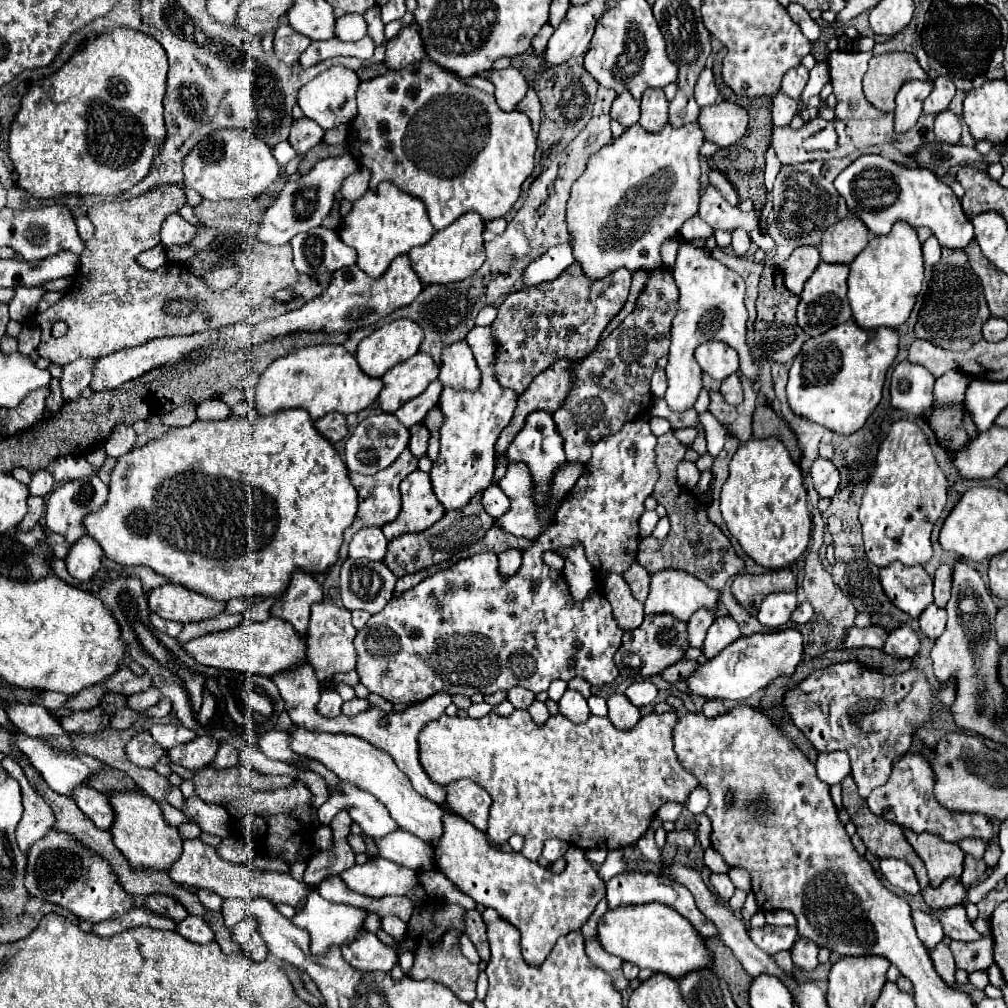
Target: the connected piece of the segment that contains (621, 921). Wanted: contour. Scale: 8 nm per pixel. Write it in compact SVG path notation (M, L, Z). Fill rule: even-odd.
M662 903L622 905L608 909L598 921L596 937L606 953L616 955L640 969L650 969L654 973L660 971L674 979L686 975L688 971L708 967L712 961L704 947L704 939L692 929L692 925L680 913Z

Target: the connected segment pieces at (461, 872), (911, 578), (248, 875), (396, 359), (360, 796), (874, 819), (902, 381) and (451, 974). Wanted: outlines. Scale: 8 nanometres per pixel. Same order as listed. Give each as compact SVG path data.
M450 811L444 813L442 821L442 837L432 843L436 869L478 905L496 909L520 931L522 955L528 965L542 965L558 937L578 931L588 921L594 907L606 897L604 881L586 861L582 849L568 849L564 855L566 869L560 875L552 875L520 853L496 851L482 831Z
M888 565L880 569L880 583L890 601L912 619L932 603L932 577L920 565Z
M200 839L184 841L182 857L172 865L172 869L168 873L180 885L188 885L188 887L196 887L196 889L202 889L202 887L212 889L224 899L232 899L232 897L242 897L242 899L266 897L274 905L290 905L296 911L300 911L302 905L306 905L306 897L310 895L310 891L314 891L312 887L308 887L302 881L296 881L288 873L262 871L262 869L252 869L248 865L234 865L234 863L228 863L228 861L222 861L216 855L214 847L200 843Z
M396 319L360 341L356 349L356 361L366 375L382 377L390 367L418 353L420 345L420 325L410 319Z
M342 783L340 791L330 791L330 799L318 809L318 821L322 825L330 825L332 817L340 809L346 809L352 821L358 823L362 833L368 837L382 839L400 829L398 823L392 821L388 809L376 797L348 783Z
M850 775L842 781L842 803L844 803L844 809L848 811L850 819L854 821L854 825L856 825L856 829L858 829L858 835L860 835L860 839L864 841L866 849L868 849L870 853L874 853L876 857L894 857L894 859L902 859L902 861L906 861L906 863L914 869L914 873L916 873L916 877L918 877L918 883L920 883L920 889L924 891L926 885L928 885L928 877L926 877L924 863L922 863L922 859L916 855L916 851L912 849L912 845L906 841L902 827L898 827L898 825L890 825L890 821L884 821L882 817L870 813L866 801L858 797L856 783L854 783L854 779L852 779Z
M908 361L898 363L890 383L892 407L922 419L924 413L932 407L934 381L936 379L924 367L912 365Z
M428 899L428 903L436 905L438 911L434 915L436 919L436 929L428 935L421 935L417 938L418 951L416 951L416 959L410 971L409 977L413 979L430 979L430 981L438 981L442 985L446 985L458 999L472 1003L476 999L476 977L478 977L478 965L472 965L466 957L462 957L460 949L458 949L458 937L464 933L464 909L458 905L450 905L444 901L434 901Z

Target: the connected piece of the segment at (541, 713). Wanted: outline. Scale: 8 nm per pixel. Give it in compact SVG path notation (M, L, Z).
M534 701L530 707L528 707L528 713L532 715L532 719L536 721L536 723L544 723L546 719L548 719L548 709L546 709L546 705L544 703L540 703L540 701Z

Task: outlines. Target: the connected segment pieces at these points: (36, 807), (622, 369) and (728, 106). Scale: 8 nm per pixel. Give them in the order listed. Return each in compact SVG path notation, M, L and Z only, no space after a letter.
M4 757L2 767L8 771L10 777L14 777L20 787L22 787L22 803L24 803L24 815L18 827L18 847L26 853L30 849L30 845L34 841L38 841L40 837L44 837L52 825L54 825L54 815L52 809L44 803L44 799L32 789L32 785L28 783L22 767L12 759L12 757Z
M662 267L662 269L658 269L658 273L650 275L646 289L642 291L642 295L636 301L634 311L622 321L620 327L614 329L614 333L606 339L604 345L600 345L594 353L590 353L582 361L580 377L590 385L576 385L576 381L574 381L572 391L568 393L564 405L552 415L558 433L562 433L564 453L566 453L568 461L586 463L590 459L590 451L592 451L594 443L598 443L606 435L620 431L626 421L634 421L640 413L644 413L650 407L650 401L652 401L650 377L656 371L656 361L664 353L668 353L670 325L672 325L672 319L676 317L676 313L678 313L678 289L676 289L676 283L674 283L670 269Z
M720 101L700 109L698 123L706 135L706 141L718 147L734 145L748 127L748 113L730 101Z

